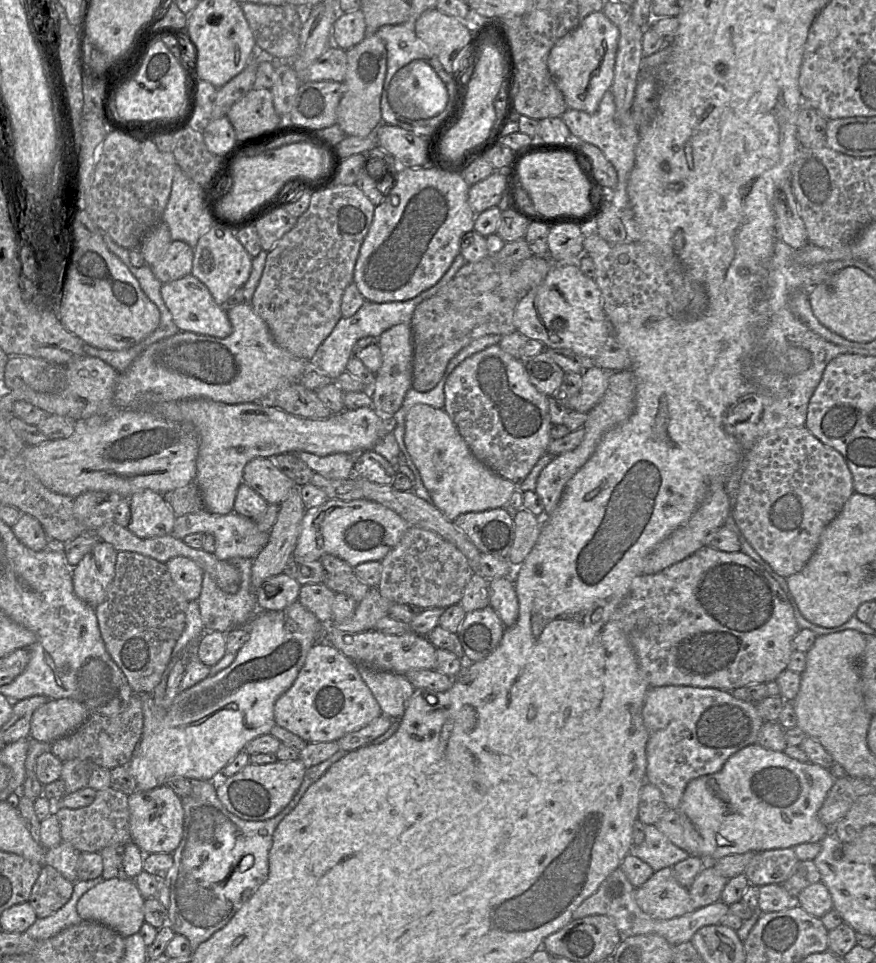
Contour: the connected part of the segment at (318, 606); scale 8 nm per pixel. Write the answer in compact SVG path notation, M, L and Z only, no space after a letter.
M305 584L300 587L298 601L312 612L321 623L332 623L332 602L335 592L319 584Z

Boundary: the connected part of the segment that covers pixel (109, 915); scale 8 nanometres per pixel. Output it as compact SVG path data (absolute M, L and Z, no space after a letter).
M109 879L85 892L77 902L77 913L82 920L102 923L122 937L140 931L144 923L144 901L133 879Z

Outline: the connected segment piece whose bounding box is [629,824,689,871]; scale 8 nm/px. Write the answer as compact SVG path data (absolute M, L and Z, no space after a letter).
M654 824L645 825L644 835L644 841L638 846L632 846L629 854L650 865L654 871L672 867L689 857L686 851L674 845Z

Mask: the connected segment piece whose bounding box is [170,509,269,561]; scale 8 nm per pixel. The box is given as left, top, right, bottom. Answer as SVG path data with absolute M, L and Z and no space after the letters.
M203 509L199 512L177 516L171 536L183 540L189 534L211 534L215 538L216 548L213 552L219 560L230 560L236 557L254 559L269 541L269 532L261 531L256 522L250 518L231 512L218 515Z

